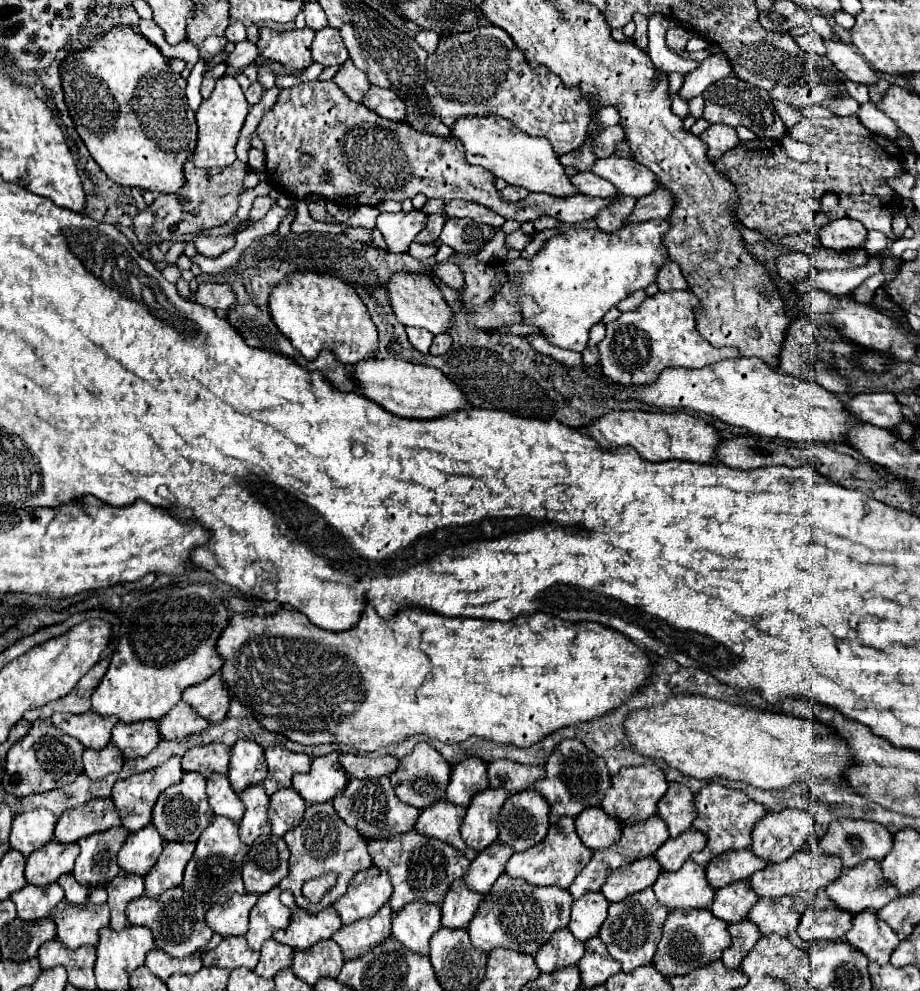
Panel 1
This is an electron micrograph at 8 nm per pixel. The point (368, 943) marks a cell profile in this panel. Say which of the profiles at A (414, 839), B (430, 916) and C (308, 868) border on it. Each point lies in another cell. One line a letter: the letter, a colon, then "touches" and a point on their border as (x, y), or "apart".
A: touches (391, 907)
B: touches (391, 924)
C: apart

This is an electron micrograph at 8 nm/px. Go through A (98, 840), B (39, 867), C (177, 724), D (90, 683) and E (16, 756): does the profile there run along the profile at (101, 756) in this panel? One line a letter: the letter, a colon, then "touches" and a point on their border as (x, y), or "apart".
A: apart
B: apart
C: apart
D: apart
E: touches (82, 760)

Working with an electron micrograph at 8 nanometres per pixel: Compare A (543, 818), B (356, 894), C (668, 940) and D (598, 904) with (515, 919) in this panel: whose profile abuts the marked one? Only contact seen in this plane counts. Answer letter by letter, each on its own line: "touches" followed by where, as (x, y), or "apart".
A: apart
B: apart
C: apart
D: touches (570, 913)

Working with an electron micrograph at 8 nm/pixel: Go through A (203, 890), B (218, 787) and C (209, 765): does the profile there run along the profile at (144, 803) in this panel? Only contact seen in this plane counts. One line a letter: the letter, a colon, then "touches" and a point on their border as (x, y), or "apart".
A: apart
B: apart
C: touches (181, 764)

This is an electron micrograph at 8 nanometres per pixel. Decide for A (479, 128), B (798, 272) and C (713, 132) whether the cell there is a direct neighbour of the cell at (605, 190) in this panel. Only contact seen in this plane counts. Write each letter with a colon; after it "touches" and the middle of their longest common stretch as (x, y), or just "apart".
A: touches (573, 185)
B: apart
C: apart

